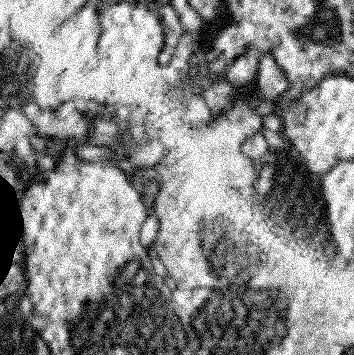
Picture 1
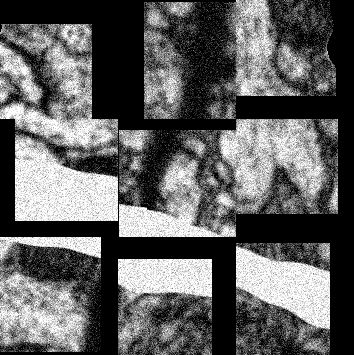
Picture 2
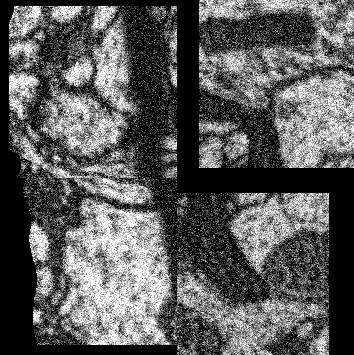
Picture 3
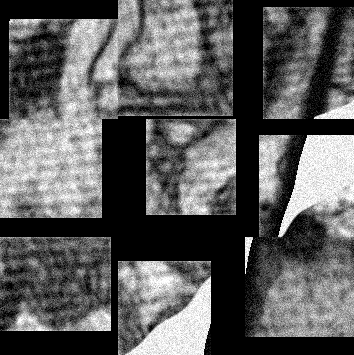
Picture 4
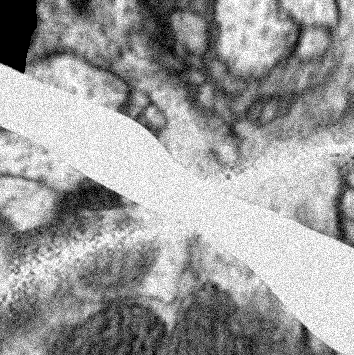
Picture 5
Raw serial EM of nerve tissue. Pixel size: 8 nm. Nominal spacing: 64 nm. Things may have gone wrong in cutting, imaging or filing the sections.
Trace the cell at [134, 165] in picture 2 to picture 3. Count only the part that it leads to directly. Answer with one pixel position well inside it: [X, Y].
[239, 143]

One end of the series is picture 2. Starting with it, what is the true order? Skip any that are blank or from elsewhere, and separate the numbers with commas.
2, 4, 5, 1, 3

